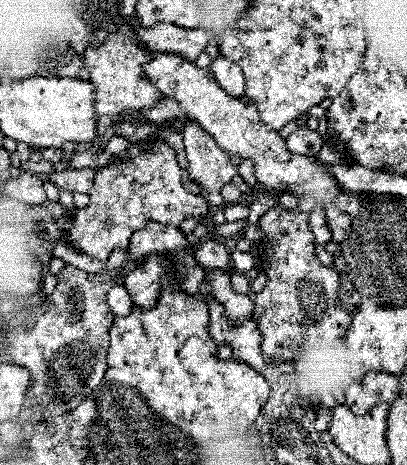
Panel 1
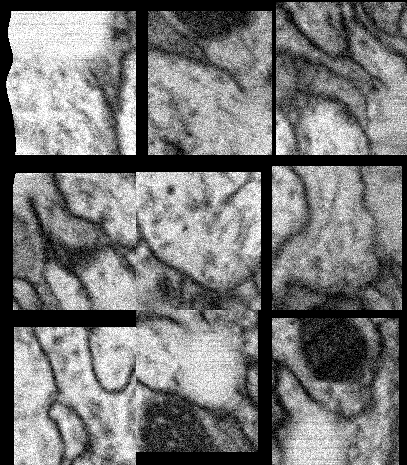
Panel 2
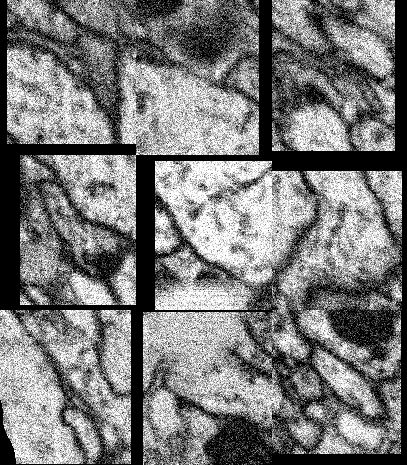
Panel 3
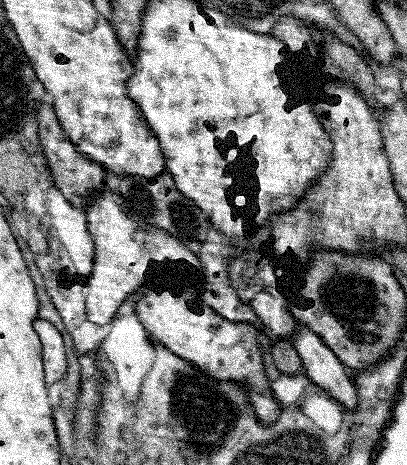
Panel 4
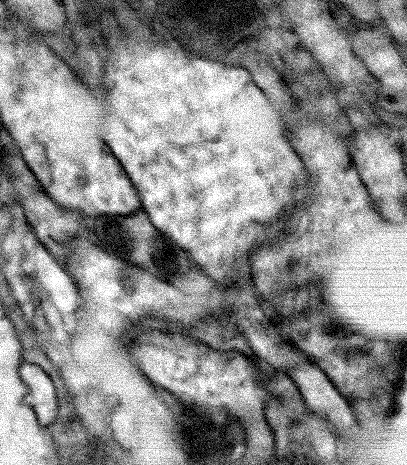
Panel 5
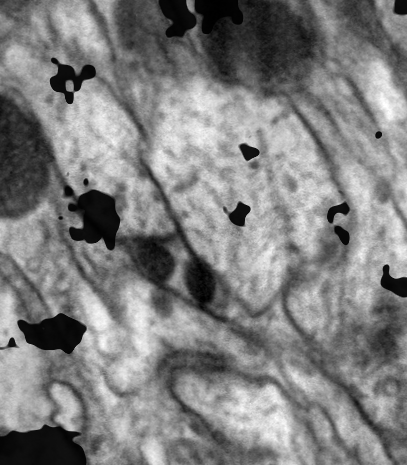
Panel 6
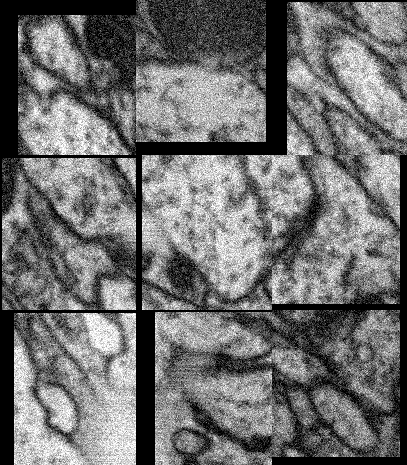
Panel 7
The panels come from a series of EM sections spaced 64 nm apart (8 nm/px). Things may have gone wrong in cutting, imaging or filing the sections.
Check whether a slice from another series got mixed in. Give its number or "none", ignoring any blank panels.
1

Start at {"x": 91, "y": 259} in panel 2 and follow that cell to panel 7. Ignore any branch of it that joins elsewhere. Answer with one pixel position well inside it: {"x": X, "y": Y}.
{"x": 162, "y": 325}

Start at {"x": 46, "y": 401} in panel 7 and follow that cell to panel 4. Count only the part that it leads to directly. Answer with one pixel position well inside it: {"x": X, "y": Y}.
{"x": 54, "y": 358}

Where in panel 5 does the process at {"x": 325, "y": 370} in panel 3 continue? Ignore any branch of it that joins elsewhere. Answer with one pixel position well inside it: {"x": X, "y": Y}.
{"x": 318, "y": 394}

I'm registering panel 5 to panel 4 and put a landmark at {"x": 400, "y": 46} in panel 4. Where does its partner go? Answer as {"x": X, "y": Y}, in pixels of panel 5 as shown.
{"x": 359, "y": 58}

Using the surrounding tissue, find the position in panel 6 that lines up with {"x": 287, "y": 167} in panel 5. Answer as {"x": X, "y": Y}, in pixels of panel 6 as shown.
{"x": 324, "y": 194}

